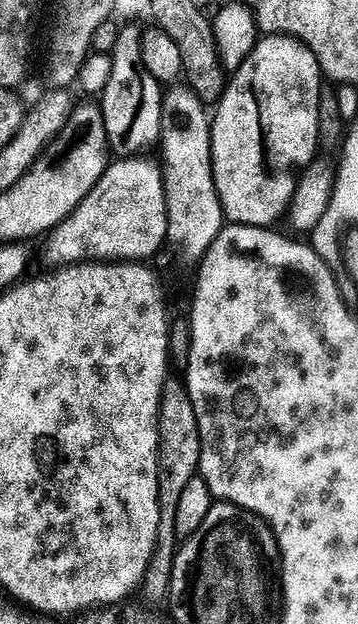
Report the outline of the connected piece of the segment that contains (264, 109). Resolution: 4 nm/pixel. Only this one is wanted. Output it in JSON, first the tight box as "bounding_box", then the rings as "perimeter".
{"bounding_box":[248,34,324,171],"perimeter":[[[270,34],[257,41],[248,57],[248,64],[252,66],[252,90],[258,102],[265,162],[275,171],[304,169],[315,159],[318,150],[312,135],[321,135],[322,132],[320,90],[324,80],[317,58],[299,41],[285,35]]]}

